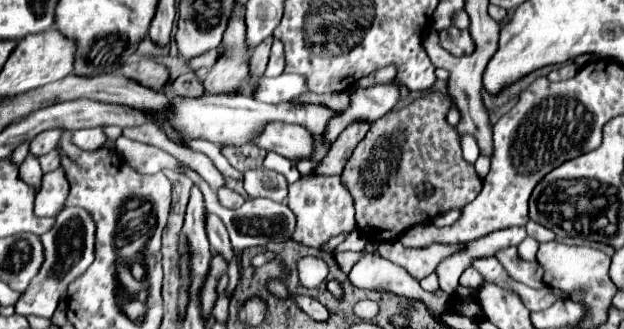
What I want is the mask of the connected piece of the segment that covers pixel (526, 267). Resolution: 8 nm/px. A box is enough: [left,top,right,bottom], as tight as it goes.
[496,247,546,289]

